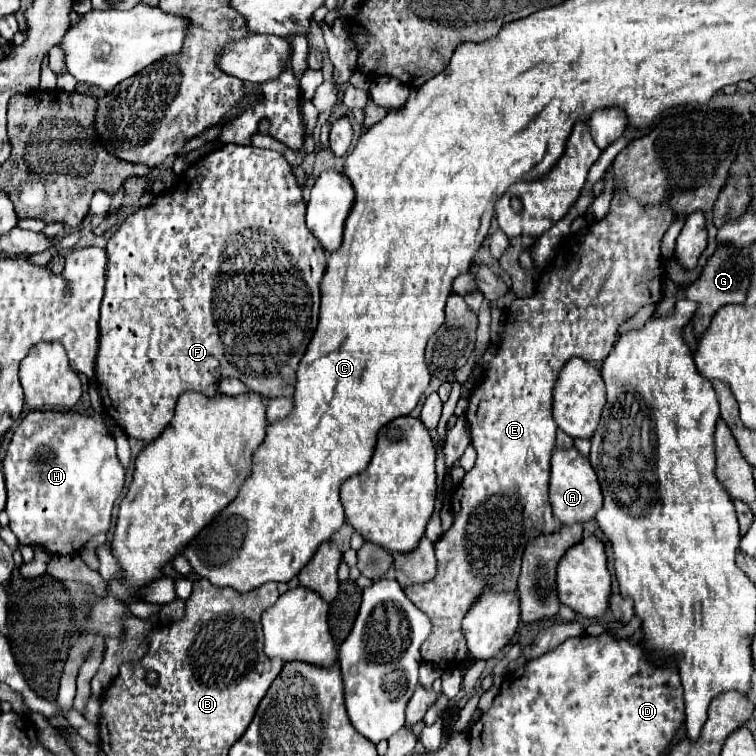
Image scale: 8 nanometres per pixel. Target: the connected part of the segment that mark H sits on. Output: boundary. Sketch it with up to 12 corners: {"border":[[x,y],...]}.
{"border":[[28,412],[2,460],[20,544],[110,530],[124,468],[106,424]]}

